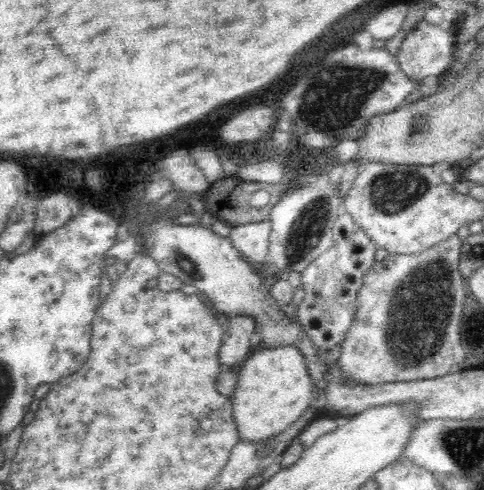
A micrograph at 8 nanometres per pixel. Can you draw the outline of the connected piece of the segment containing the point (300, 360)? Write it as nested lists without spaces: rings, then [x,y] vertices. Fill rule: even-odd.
[[[291,344],[276,346],[276,348],[254,348],[249,358],[238,368],[238,382],[234,392],[229,396],[233,408],[234,422],[242,442],[260,442],[272,438],[276,434],[290,428],[296,420],[308,410],[316,400],[316,390],[311,383],[302,351]]]

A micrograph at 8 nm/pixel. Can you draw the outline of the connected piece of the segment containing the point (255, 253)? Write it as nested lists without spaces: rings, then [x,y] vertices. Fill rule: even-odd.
[[[271,221],[242,224],[231,227],[229,234],[236,250],[248,261],[257,264],[265,263],[268,258],[269,234]]]

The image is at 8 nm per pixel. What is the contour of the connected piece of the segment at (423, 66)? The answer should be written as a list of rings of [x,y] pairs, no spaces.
[[[423,19],[407,33],[397,52],[397,59],[404,75],[420,84],[422,80],[429,76],[440,79],[446,77],[455,66],[456,50],[454,35],[448,33],[446,29],[442,29],[441,25],[430,24],[426,19]]]

